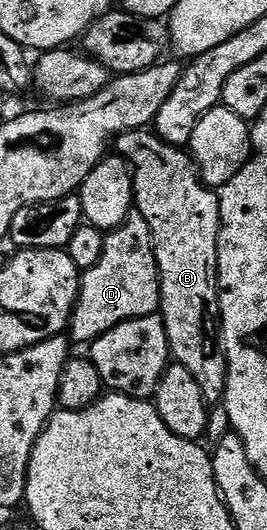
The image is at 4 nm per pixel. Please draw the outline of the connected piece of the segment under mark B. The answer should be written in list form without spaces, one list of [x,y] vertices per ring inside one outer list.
[[[151,128],[135,129],[134,131],[120,133],[114,139],[114,149],[119,156],[127,161],[129,169],[132,170],[132,192],[134,194],[135,212],[140,213],[142,219],[146,219],[146,223],[150,223],[152,242],[154,243],[154,251],[156,252],[156,262],[158,263],[158,271],[160,272],[160,308],[158,313],[159,316],[164,318],[171,356],[174,358],[175,364],[186,367],[186,371],[190,371],[190,375],[194,375],[194,380],[198,383],[198,387],[202,387],[202,395],[205,401],[209,403],[223,402],[224,388],[226,387],[226,379],[228,378],[228,360],[225,359],[222,352],[222,334],[220,331],[220,280],[218,279],[218,235],[220,234],[219,192],[215,188],[205,185],[202,178],[200,178],[200,170],[196,168],[195,161],[192,160],[191,156],[183,148],[175,145],[167,145],[161,137],[156,136]]]

